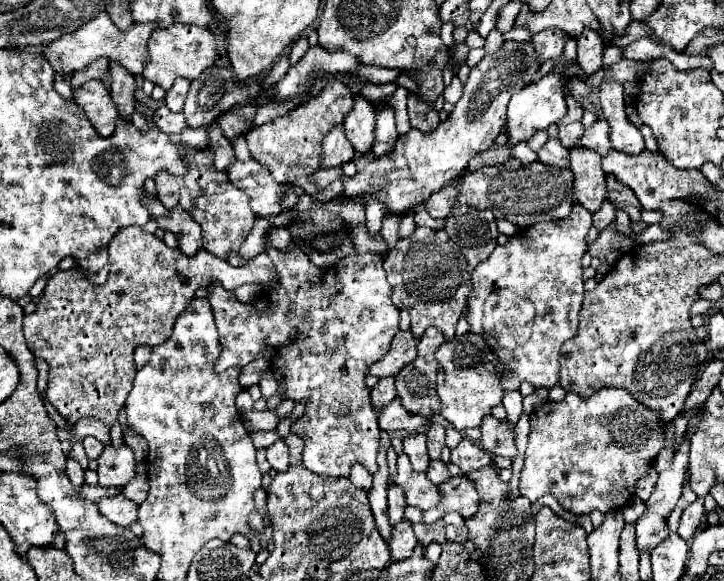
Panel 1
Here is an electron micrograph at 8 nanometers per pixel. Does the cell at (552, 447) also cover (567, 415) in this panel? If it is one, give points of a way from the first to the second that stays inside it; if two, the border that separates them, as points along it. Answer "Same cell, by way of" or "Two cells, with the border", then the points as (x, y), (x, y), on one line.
Same cell, by way of (555, 430)

